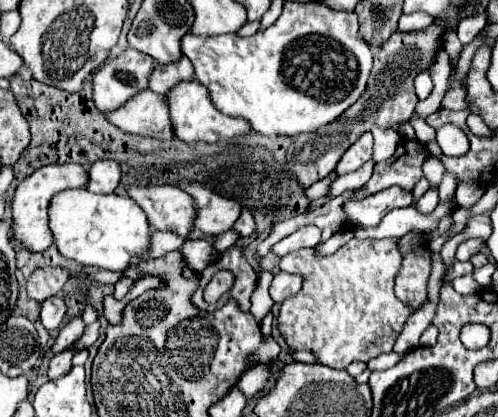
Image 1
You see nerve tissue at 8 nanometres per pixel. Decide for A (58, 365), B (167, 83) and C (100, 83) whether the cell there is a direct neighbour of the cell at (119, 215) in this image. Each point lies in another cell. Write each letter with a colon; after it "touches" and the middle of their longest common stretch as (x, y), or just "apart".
A: apart
B: apart
C: apart

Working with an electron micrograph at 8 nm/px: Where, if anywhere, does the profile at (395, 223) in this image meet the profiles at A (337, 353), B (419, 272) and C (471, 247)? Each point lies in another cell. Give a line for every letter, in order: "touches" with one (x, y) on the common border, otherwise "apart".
A: touches (376, 238)
B: touches (410, 232)
C: apart

